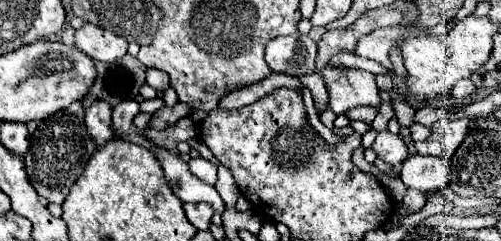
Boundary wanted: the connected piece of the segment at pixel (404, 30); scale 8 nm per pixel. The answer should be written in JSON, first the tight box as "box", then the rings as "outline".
{"box":[354,27,428,69],"outline":[[[382,27],[372,31],[370,35],[364,35],[358,41],[358,47],[354,53],[366,57],[366,59],[374,59],[378,63],[382,63],[386,69],[392,67],[392,63],[388,61],[388,53],[390,49],[396,47],[398,39],[406,39],[412,35],[426,35],[428,31],[424,27]]]}

